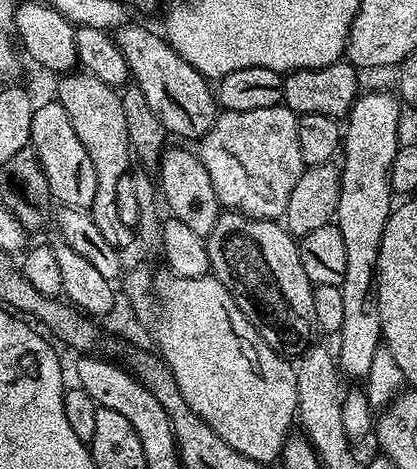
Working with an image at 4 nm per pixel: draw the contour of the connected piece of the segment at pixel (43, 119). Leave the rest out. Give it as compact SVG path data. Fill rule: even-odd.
M49 98L41 108L39 105L33 111L30 146L36 151L38 162L46 174L53 201L66 208L91 209L97 186L94 162L90 154L86 154L86 146L78 142L78 134L74 134L74 126L70 126L70 118L66 118L66 110L62 110L59 100Z

